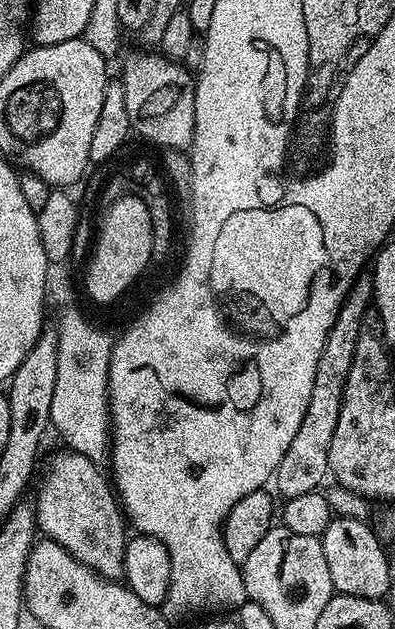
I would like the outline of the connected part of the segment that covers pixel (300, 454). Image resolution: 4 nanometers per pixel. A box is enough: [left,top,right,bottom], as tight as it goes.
[273,273,375,500]

